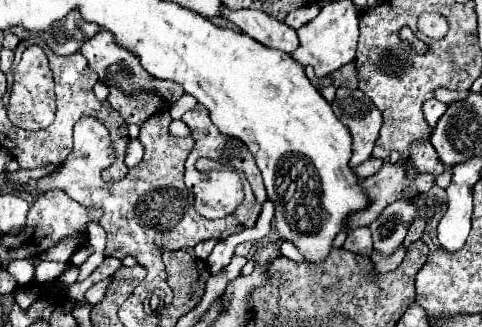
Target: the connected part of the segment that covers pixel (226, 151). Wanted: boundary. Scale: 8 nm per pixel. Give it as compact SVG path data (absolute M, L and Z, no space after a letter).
M199 103L195 105L195 109L187 111L181 119L191 127L191 137L197 141L197 145L195 145L195 149L189 153L187 161L197 161L199 157L209 157L209 159L213 159L213 161L219 161L219 163L223 163L223 165L233 167L235 171L243 171L243 173L247 175L247 181L251 183L251 189L253 189L257 201L261 201L261 203L267 201L265 185L263 185L263 181L261 181L261 171L257 169L257 165L255 165L255 161L253 161L253 155L249 153L249 149L247 149L247 145L245 145L243 141L239 141L239 139L235 139L235 137L223 135L223 133L211 123L207 109L205 109L203 105L199 105Z

